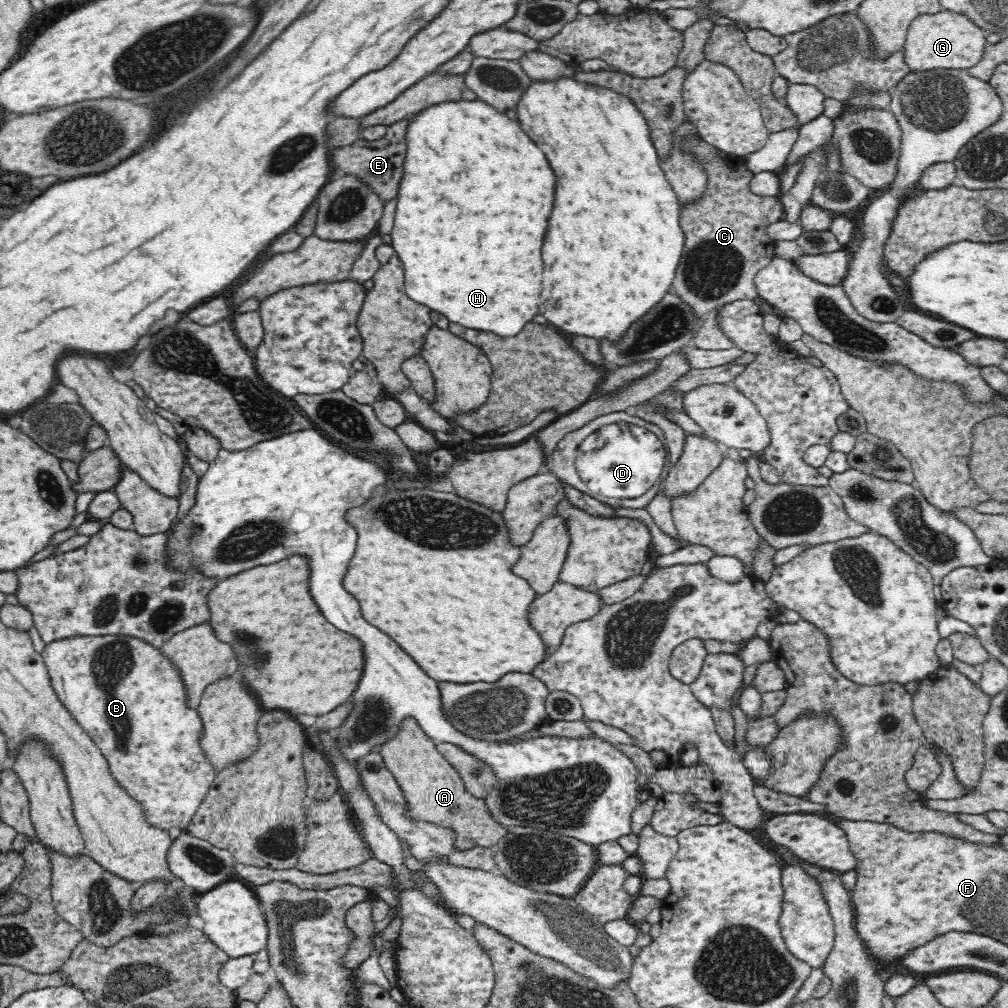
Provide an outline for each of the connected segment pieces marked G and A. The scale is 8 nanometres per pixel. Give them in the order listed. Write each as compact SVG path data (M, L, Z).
M942 9L936 14L924 14L912 21L904 44L905 62L910 66L911 73L934 69L968 69L975 66L984 56L988 34L977 26L966 14Z
M404 720L400 734L381 746L380 754L405 798L403 816L451 830L454 850L470 850L474 846L494 848L504 838L507 829L490 816L482 798L468 792L458 771L444 759L415 720Z

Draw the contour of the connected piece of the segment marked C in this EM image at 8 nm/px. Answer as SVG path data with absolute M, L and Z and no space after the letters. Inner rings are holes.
M702 138L689 139L684 147L696 153L700 163L708 169L708 188L702 200L686 208L681 206L679 225L684 235L684 244L670 291L688 302L699 317L703 312L718 309L734 300L758 299L754 276L775 255L775 241L766 234L765 228L768 224L783 220L783 208L780 208L777 198L760 198L749 189L754 174L748 170L743 157L718 150L704 143Z

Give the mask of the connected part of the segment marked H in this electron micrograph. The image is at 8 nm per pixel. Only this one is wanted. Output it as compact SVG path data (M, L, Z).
M460 98L431 104L413 117L409 117L403 166L404 172L402 172L402 180L400 180L397 190L391 246L402 262L407 296L431 310L438 310L438 312L446 314L449 321L466 326L466 328L492 331L503 337L520 332L522 326L526 322L530 322L534 314L538 314L538 304L540 304L538 298L540 298L540 290L542 290L542 272L544 272L544 262L540 258L540 246L542 246L542 238L544 238L546 216L550 214L552 200L554 200L554 182L556 180L554 180L554 174L552 174L542 150L520 130L516 120L504 116L504 113L496 107L482 99L465 100Z

